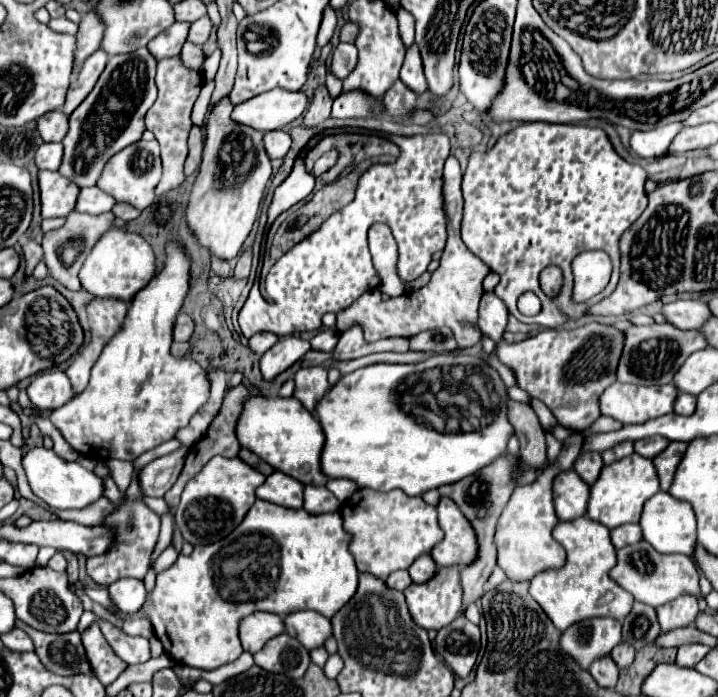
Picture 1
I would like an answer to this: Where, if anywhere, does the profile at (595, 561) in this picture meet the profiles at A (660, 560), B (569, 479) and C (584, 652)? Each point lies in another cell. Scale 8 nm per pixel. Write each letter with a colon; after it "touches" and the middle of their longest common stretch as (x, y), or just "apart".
A: touches (616, 581)
B: touches (572, 519)
C: touches (591, 618)

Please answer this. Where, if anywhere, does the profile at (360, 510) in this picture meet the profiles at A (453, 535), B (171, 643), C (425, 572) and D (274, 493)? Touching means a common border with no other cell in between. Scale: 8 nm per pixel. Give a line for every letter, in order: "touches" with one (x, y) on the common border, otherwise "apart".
A: touches (440, 528)
B: touches (351, 541)
C: touches (417, 558)
D: apart

